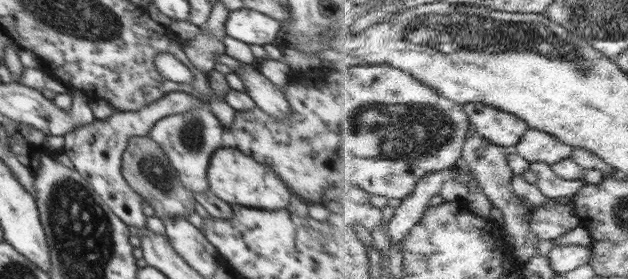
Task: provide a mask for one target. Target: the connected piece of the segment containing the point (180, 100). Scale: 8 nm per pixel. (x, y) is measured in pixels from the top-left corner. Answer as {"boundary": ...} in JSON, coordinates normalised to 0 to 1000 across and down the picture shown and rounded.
{"boundary":[[[275,326],[221,394],[182,398],[166,430],[153,427],[146,441],[124,452],[124,462],[100,487],[99,541],[116,584],[121,616],[146,663],[146,677],[172,735],[182,771],[204,810],[226,817],[232,810],[234,778],[226,756],[226,706],[212,685],[194,634],[194,548],[210,491],[237,484],[242,452],[255,423],[268,419],[271,409],[293,405],[315,380],[331,380],[331,366],[323,369],[314,351],[306,351],[296,330]]]}

